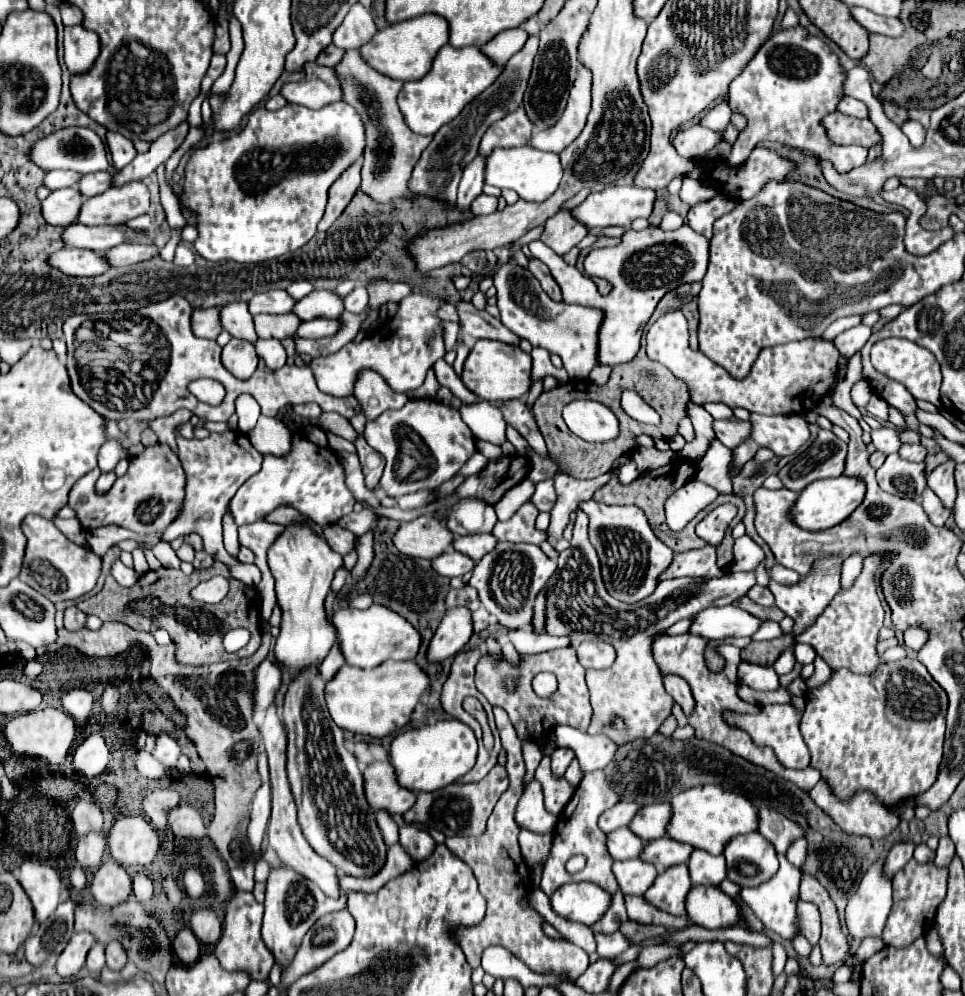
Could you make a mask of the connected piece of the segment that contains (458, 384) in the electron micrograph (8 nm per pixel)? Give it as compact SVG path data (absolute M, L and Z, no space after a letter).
M440 358L440 360L436 362L434 372L436 372L438 382L440 382L442 386L450 388L450 390L452 390L452 394L456 394L464 404L472 404L472 402L476 402L476 400L478 400L478 398L476 398L476 394L472 394L472 392L464 386L464 382L456 376L456 372L452 370L452 366L448 366L444 358Z

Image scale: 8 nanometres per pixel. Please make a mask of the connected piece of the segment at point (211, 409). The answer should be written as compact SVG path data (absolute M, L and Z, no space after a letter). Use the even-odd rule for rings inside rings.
M172 296L140 310L70 316L64 322L64 340L68 346L66 368L74 394L114 422L150 422L160 416L170 416L178 408L186 408L198 418L226 422L234 414L234 400L244 392L258 400L264 416L276 416L284 406L306 402L316 402L324 412L338 412L346 418L362 412L354 396L332 398L318 390L310 366L282 366L276 372L256 370L248 380L234 378L220 362L222 346L216 340L196 338L192 334L190 316L192 306L182 296ZM198 378L214 378L224 384L226 396L220 406L204 404L190 394L188 384Z

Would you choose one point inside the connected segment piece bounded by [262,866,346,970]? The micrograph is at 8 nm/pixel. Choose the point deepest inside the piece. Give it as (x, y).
(293, 904)

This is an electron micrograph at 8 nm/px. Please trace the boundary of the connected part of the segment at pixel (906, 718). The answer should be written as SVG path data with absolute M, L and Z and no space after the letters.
M916 658L880 662L872 674L832 670L828 682L806 694L800 730L810 748L810 766L820 770L840 800L868 790L886 806L926 792L942 760L948 696Z

